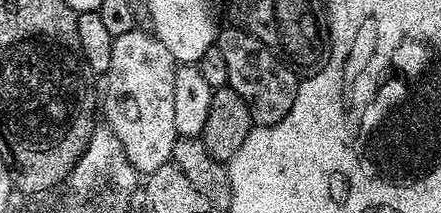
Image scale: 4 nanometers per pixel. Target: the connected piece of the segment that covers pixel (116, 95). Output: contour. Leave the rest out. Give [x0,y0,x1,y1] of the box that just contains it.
[102,28,178,176]

